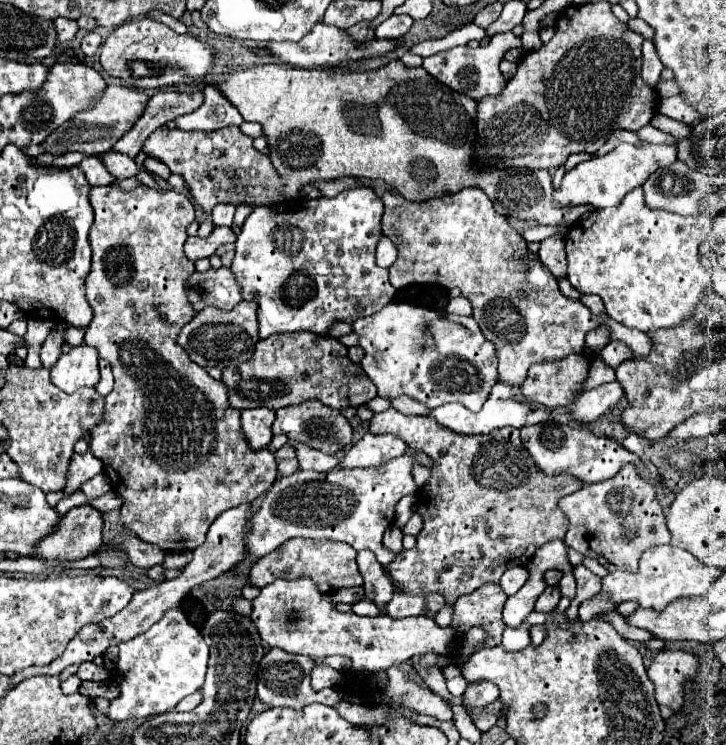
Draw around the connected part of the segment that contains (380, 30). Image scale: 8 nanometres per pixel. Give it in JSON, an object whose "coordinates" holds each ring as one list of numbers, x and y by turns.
{"coordinates":[[392,15,384,23,380,23,374,33,378,39,398,39,410,31,412,21,414,19,410,15]]}

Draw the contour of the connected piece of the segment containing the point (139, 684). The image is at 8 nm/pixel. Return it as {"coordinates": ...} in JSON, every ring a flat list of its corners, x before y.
{"coordinates":[[170,607,164,617,146,633,118,643,118,671,114,673,120,695,110,701,106,717,110,721,146,719,156,713,166,713,176,707,180,699,198,691,206,677,208,645,200,631,190,625,180,607]]}

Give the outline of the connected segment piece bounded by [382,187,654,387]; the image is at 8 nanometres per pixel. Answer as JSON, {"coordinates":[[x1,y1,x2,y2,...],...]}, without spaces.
{"coordinates":[[468,187,454,195,444,195,422,203,410,203,398,193,384,193,382,201,384,201,382,233,398,249,398,259,390,267,390,283,396,289,416,285,416,283,442,285,446,289,458,287,462,295,472,303,474,309,472,317,476,319,480,331,484,333,484,337,488,337,488,341,496,345,498,381,508,383,512,387,520,387,528,375,530,365,542,361,560,361,572,353,584,353,586,333,602,325,608,327,610,341,622,341,630,349,632,359,642,359,652,351,654,339,648,333,624,327,612,317,608,317,606,313,596,315,580,301,572,301,564,297,558,289,556,277,542,265,542,261,538,261,536,253,528,251,526,241,510,227,508,219,494,211,494,203,482,189]]}

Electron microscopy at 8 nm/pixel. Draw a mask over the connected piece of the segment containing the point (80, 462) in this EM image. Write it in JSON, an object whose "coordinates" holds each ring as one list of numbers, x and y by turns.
{"coordinates":[[84,453,84,455,74,455,74,461,70,461,70,473,68,473,68,485,66,485,66,493,72,493,74,489,80,489,80,485,92,477,96,477,98,473,104,471,104,465,98,457,94,457,92,453]]}

